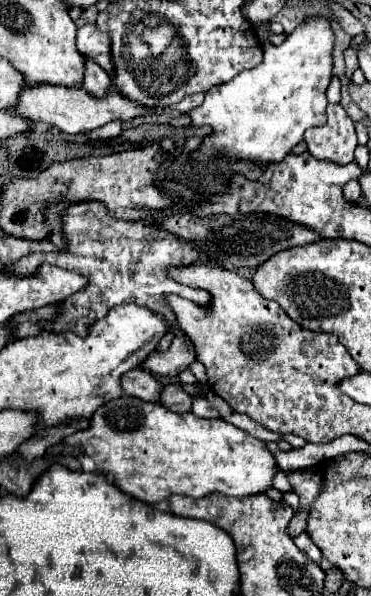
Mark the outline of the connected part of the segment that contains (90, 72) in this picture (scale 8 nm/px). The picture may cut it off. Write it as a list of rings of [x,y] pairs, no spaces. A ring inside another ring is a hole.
[[[85,58],[85,76],[83,76],[83,88],[87,92],[91,92],[91,96],[103,96],[103,92],[107,92],[105,88],[111,84],[111,78],[107,72],[103,72],[103,68],[99,68],[99,64],[95,64],[95,60]]]

